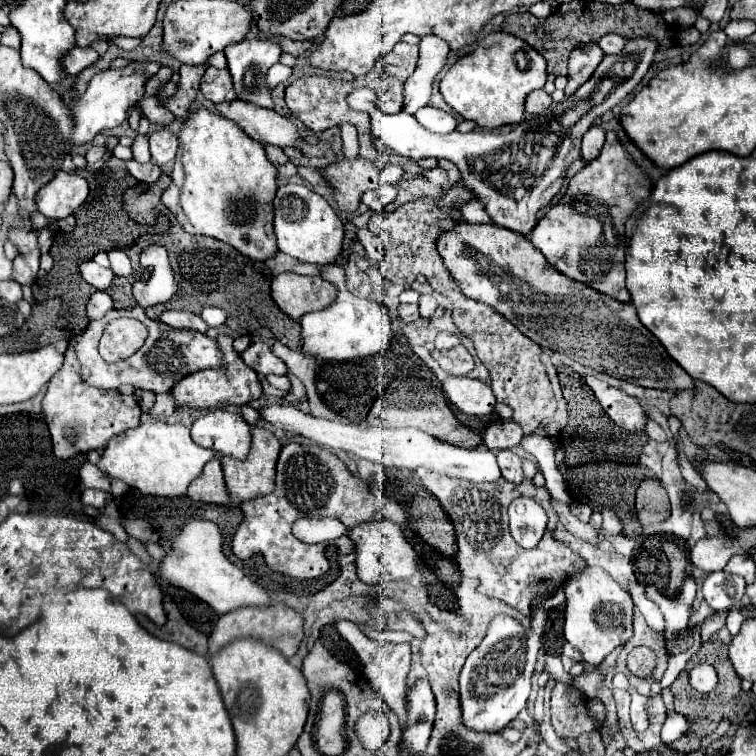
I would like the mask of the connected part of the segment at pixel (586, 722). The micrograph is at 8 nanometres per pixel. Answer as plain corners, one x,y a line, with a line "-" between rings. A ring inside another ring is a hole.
556,683
550,699
552,725
558,737
576,739
584,731
592,731
594,721
586,711
586,703
572,685

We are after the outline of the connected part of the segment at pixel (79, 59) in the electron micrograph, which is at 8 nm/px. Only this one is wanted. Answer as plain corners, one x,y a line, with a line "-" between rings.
74,47
74,53
66,57
66,73
78,75
82,69
94,65
98,61
98,53
92,47

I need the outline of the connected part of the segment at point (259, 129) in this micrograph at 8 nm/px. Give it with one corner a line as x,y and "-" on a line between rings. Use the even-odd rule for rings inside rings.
230,101
226,105
216,105
220,115
232,119
244,129
254,141
262,145
276,147
300,147
300,133
296,125
270,109
258,109
256,105
246,105
244,101

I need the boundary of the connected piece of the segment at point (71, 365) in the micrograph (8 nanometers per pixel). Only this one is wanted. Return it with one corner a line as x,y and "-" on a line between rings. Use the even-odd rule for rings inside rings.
80,333
72,337
70,347
64,353
64,365
50,379
48,391
42,399
44,417
52,435
56,459
68,459
78,453
88,453
92,449
106,449
112,437
140,425
140,407
132,395
120,395
118,391
102,391
80,381
78,359
74,357
74,341
78,337

